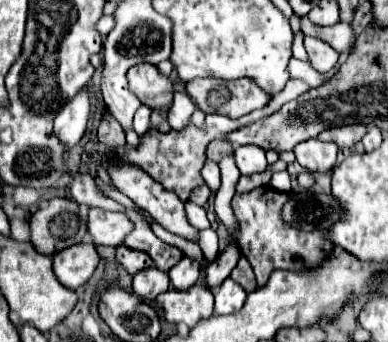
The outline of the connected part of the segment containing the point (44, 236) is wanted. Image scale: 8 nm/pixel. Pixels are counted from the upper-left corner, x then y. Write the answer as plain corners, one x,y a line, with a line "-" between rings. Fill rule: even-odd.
68,198
48,200
46,206
38,208
36,214
30,218
30,228
32,228
30,240
32,240
34,248
40,254
46,254
46,256
54,256
54,252
82,242
82,238
84,238
84,234
88,230
86,220
80,218
80,206
74,200
68,200

